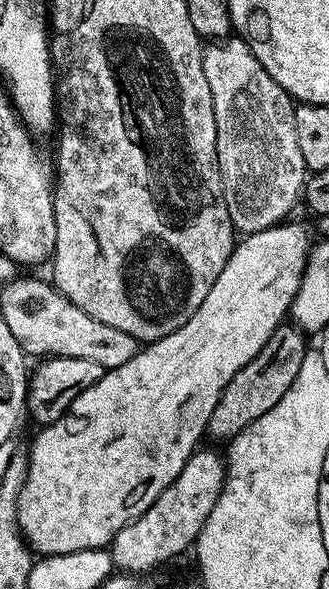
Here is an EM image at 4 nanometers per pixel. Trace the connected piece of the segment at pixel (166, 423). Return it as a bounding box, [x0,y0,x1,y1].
[18,223,312,556]

